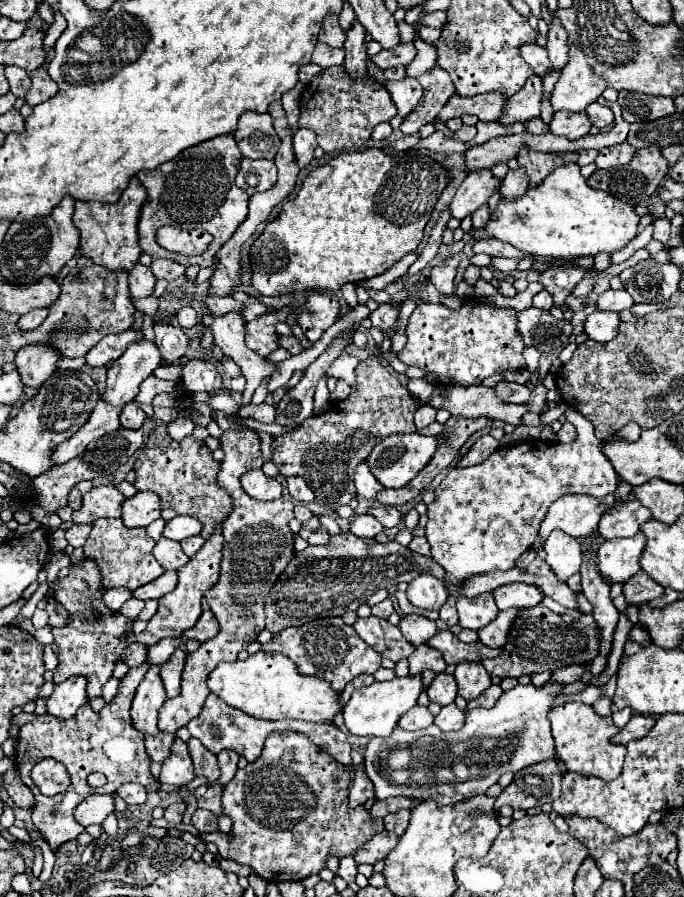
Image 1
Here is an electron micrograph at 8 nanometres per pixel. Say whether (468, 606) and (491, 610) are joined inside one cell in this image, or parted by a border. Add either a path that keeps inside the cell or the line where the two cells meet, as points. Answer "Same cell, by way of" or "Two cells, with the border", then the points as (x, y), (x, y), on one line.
Same cell, by way of (480, 610)

